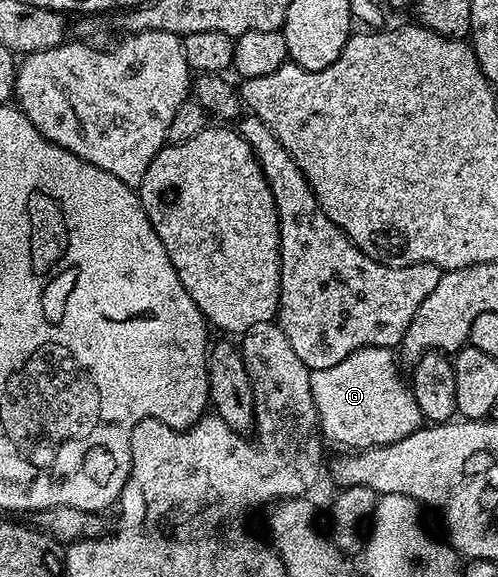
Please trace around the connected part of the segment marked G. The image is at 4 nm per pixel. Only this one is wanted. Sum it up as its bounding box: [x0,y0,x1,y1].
[310,347,424,449]

